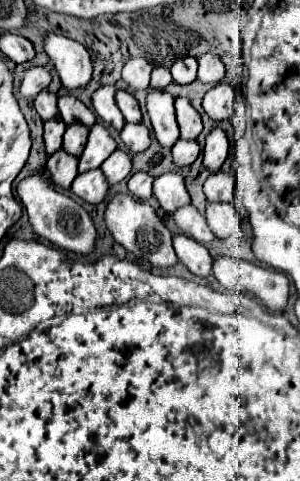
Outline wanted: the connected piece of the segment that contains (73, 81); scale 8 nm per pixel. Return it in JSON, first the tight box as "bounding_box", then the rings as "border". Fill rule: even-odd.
{"bounding_box":[43,32,93,90],"border":[[[47,32],[43,36],[43,50],[49,56],[49,60],[53,62],[65,88],[69,88],[69,90],[79,88],[91,80],[93,64],[91,64],[91,56],[83,44],[67,38],[67,36]]]}

